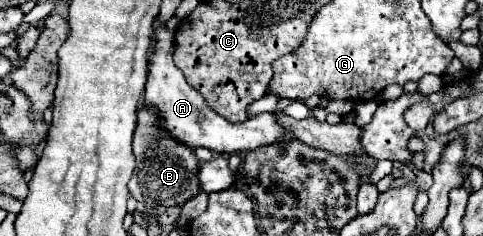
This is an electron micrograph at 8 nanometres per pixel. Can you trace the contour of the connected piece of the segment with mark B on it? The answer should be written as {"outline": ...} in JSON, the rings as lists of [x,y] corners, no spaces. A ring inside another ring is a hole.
{"outline":[[[141,107],[137,113],[137,129],[133,135],[133,155],[137,159],[137,167],[129,181],[129,191],[139,203],[149,209],[183,205],[183,201],[199,193],[199,161],[193,151],[181,147],[175,139],[169,139],[169,135],[159,129],[157,115],[153,113],[155,111],[149,107]]]}

